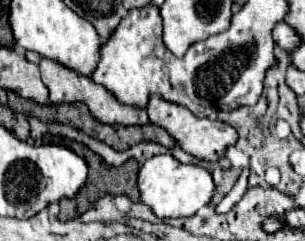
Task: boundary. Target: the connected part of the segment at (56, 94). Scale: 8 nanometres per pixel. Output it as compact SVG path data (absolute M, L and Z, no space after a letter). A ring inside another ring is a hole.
M40 59L40 73L42 73L42 81L50 91L50 101L52 103L74 103L74 101L82 101L88 105L90 113L102 121L102 123L110 123L110 125L146 125L148 123L148 115L146 109L140 109L136 105L124 105L120 101L116 101L116 97L112 97L112 93L108 93L108 89L104 89L102 85L96 85L90 77L76 73L74 69L68 69L64 65L60 65L58 61Z

